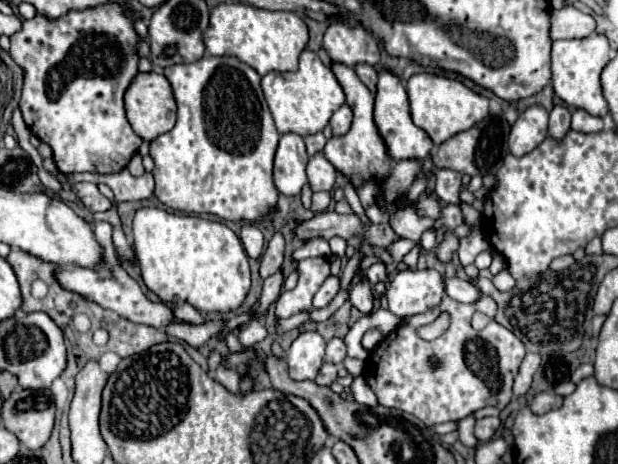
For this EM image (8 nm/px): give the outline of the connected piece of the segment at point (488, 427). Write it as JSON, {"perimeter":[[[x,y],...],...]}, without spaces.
{"perimeter":[[[498,417],[478,419],[478,421],[476,421],[476,427],[474,427],[474,435],[476,435],[476,439],[478,439],[480,443],[486,443],[486,441],[490,441],[490,439],[496,435],[496,431],[498,431],[500,425],[502,425],[502,421],[500,421]]]}

